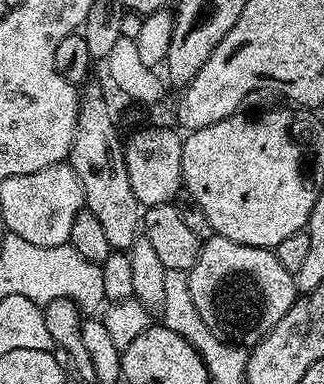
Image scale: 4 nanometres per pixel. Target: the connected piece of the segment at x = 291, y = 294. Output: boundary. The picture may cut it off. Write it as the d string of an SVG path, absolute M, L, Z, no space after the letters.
M216 234L202 243L199 258L187 275L199 318L222 337L234 336L234 341L245 346L256 344L271 331L299 295L294 273L283 270L276 251L243 246Z

